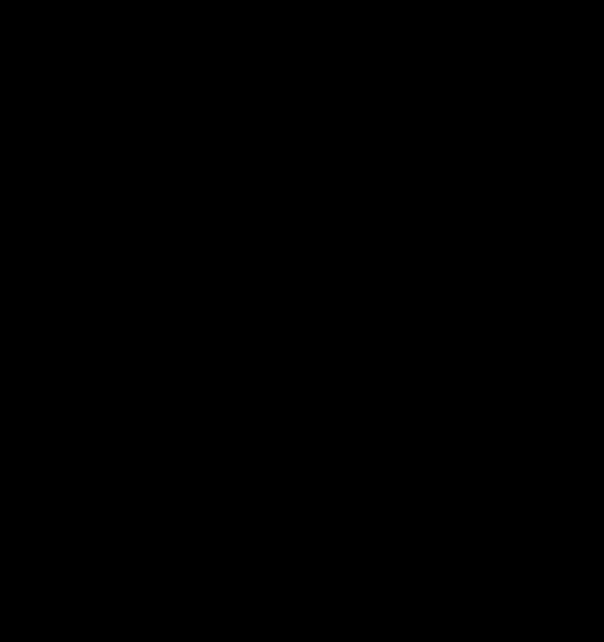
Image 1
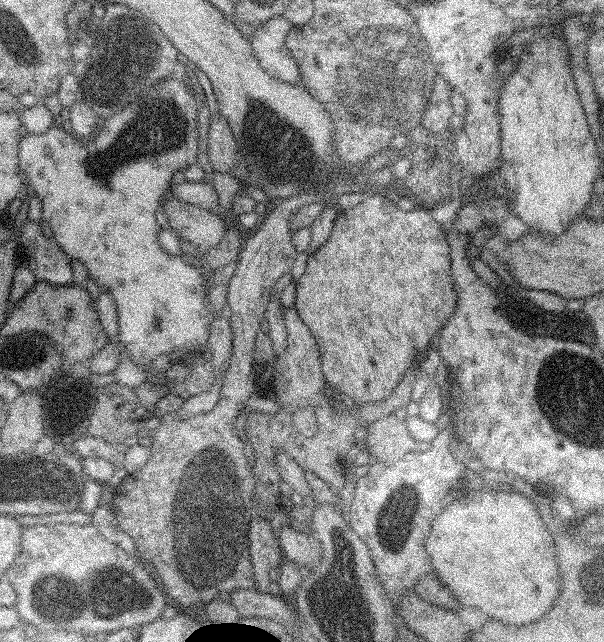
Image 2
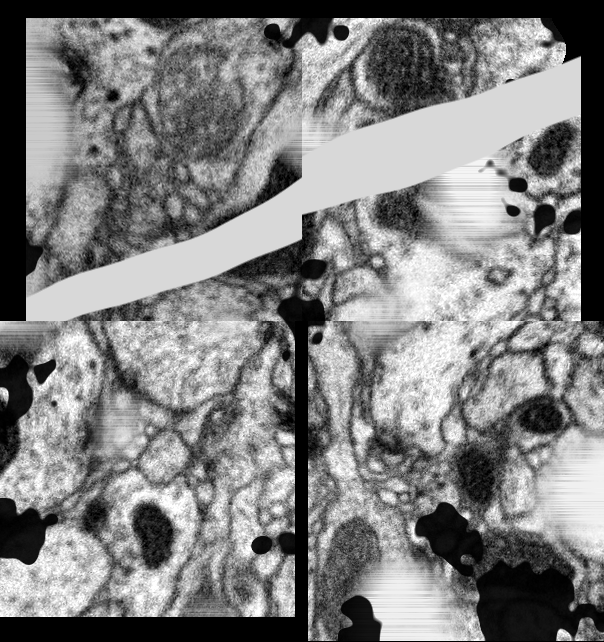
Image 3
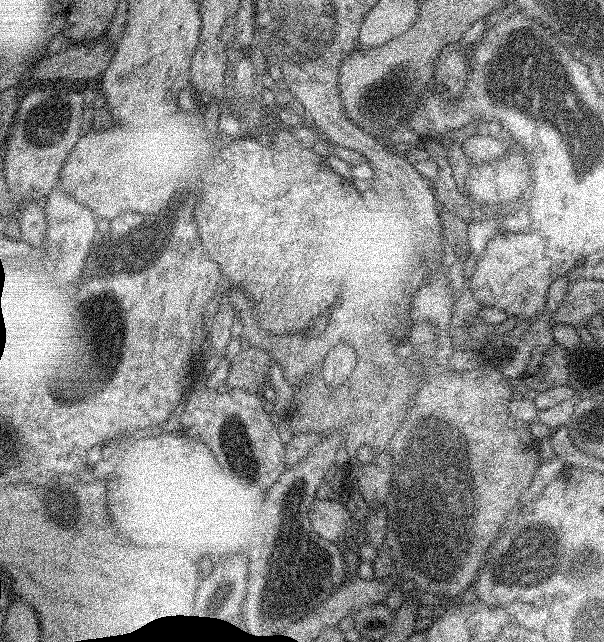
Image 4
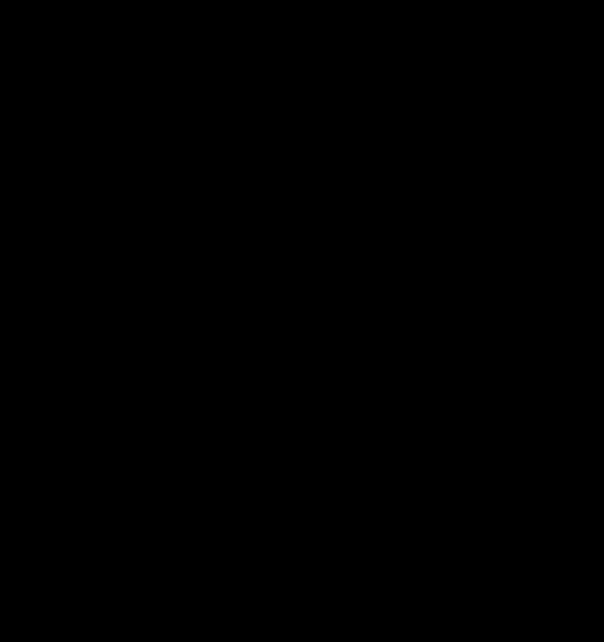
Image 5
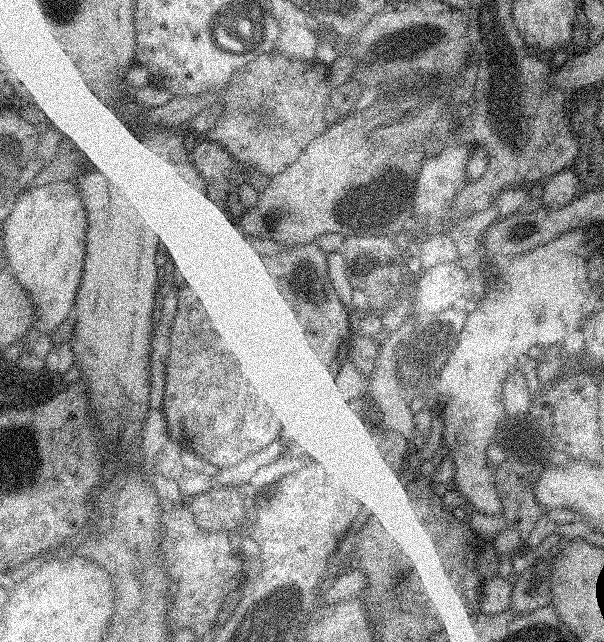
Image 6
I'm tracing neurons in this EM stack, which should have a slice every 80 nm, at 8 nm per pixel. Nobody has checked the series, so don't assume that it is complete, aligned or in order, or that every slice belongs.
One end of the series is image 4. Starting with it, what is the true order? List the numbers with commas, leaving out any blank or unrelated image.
4, 2, 3, 6

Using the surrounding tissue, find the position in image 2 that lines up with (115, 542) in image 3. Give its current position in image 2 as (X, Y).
(429, 523)

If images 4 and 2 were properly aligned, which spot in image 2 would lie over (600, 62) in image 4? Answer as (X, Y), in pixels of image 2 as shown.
(94, 108)

